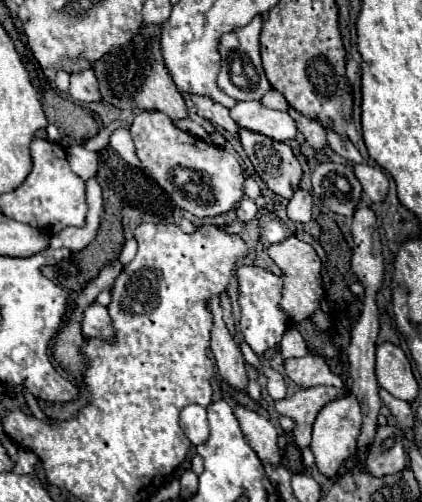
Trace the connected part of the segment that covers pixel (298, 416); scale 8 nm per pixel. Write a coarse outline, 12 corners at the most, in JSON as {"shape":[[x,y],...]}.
{"shape":[[300,389],[276,401],[276,411],[294,421],[300,449],[310,445],[312,423],[344,389]]}

